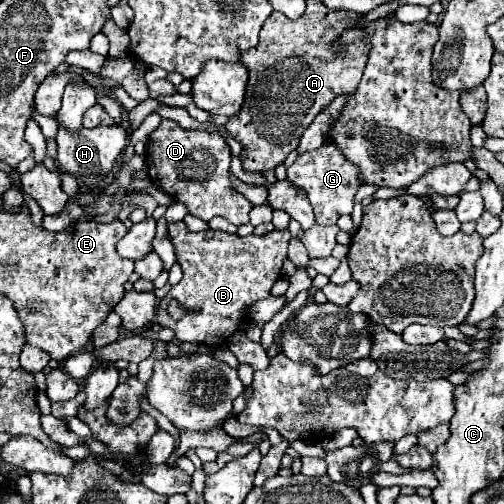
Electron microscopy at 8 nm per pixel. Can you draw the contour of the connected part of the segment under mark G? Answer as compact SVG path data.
M326 142L322 148L314 152L304 152L296 158L296 162L288 168L288 180L308 194L308 200L314 206L316 222L322 226L336 224L336 220L342 214L352 214L354 208L354 196L362 184L358 178L359 168L357 165L346 160L342 152L338 152L338 146L334 142Z

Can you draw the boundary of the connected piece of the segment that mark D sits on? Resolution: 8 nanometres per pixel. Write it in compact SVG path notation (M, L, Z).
M162 120L148 136L148 178L156 188L170 194L174 200L184 202L188 212L204 222L210 222L214 216L222 216L232 224L242 226L250 222L248 214L252 204L234 188L228 172L230 160L230 146L218 130L184 130L174 120Z

